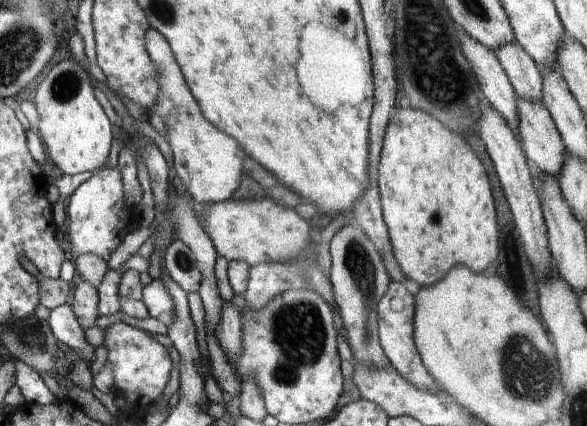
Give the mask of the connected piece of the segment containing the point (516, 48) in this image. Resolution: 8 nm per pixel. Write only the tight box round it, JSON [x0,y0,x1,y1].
[493,41,542,102]

